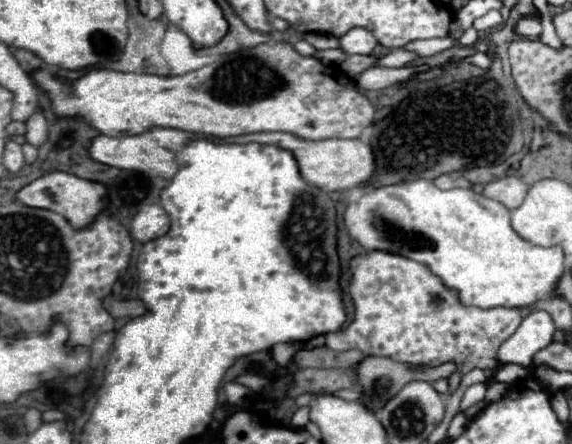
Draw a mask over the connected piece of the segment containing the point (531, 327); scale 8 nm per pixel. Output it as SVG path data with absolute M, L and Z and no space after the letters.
M547 311L529 313L519 329L499 347L499 363L515 363L525 369L533 369L533 355L553 341L555 323Z

